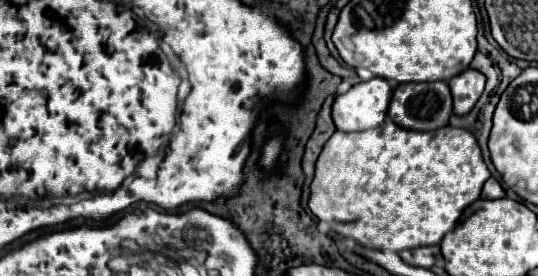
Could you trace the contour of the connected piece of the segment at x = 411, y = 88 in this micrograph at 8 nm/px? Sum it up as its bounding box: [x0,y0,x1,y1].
[388,81,452,131]

